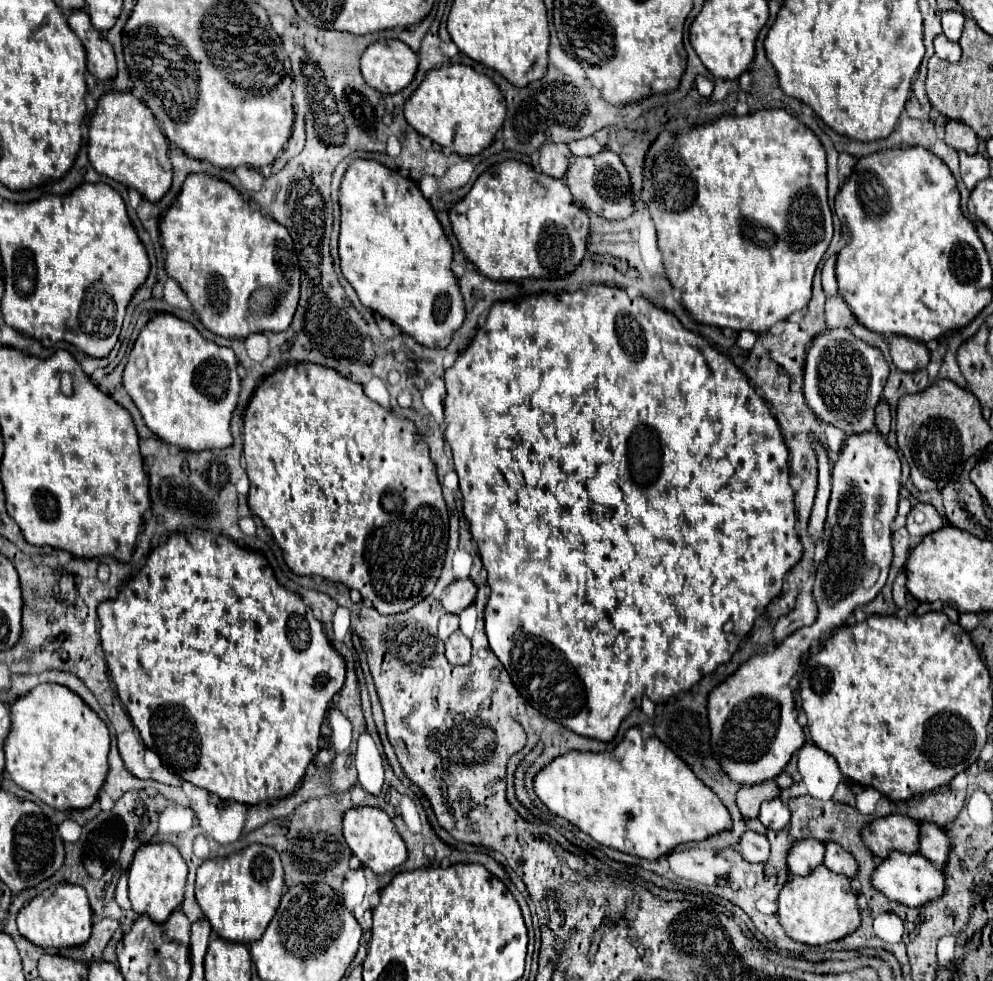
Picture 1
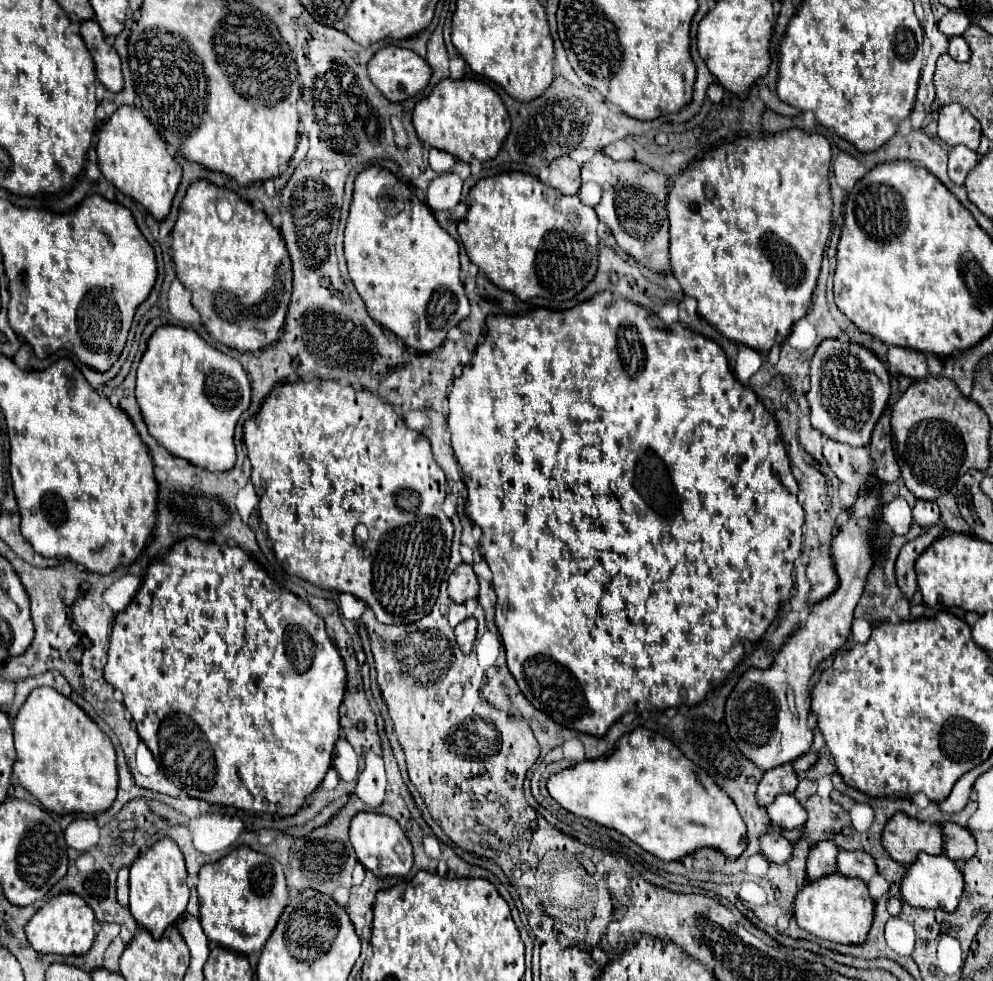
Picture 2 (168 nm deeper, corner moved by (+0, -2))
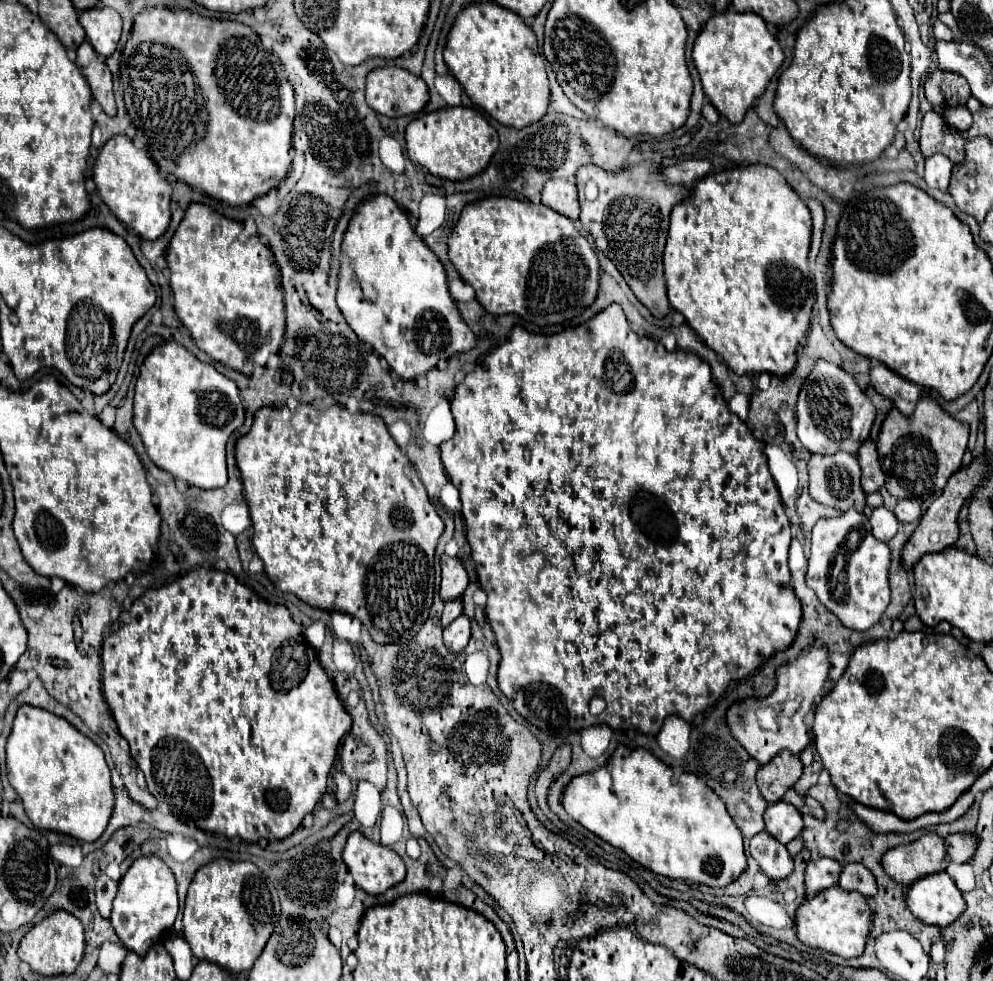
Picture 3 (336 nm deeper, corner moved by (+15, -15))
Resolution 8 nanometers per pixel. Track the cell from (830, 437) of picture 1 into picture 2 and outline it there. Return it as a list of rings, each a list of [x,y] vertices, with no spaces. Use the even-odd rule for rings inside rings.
[[[824,440],[824,458],[840,482],[848,484],[854,498],[872,486],[872,464],[866,448],[840,444],[836,440]]]

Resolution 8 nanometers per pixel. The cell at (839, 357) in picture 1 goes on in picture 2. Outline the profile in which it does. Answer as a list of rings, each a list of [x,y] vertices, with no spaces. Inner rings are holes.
[[[824,340],[816,348],[810,366],[810,420],[824,436],[852,446],[866,446],[874,424],[886,410],[890,398],[890,376],[886,366],[870,350],[840,340]]]

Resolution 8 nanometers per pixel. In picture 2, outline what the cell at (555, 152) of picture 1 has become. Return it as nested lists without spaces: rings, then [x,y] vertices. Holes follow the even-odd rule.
[[[570,156],[556,158],[550,164],[550,186],[562,194],[576,194],[580,188],[580,166]]]

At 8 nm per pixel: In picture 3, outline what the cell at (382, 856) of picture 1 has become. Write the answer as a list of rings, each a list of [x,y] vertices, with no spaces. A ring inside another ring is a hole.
[[[353,831],[345,843],[343,849],[343,861],[355,881],[355,885],[359,889],[363,889],[369,895],[381,895],[385,893],[389,887],[401,883],[405,879],[405,863],[403,859],[389,847],[383,847],[381,843],[375,843],[371,839],[367,839],[363,833]]]

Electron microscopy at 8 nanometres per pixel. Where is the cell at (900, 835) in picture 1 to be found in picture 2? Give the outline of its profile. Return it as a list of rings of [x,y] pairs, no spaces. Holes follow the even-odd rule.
[[[896,814],[884,828],[884,848],[900,864],[910,866],[920,852],[942,854],[944,834],[940,824],[920,822],[916,818]]]

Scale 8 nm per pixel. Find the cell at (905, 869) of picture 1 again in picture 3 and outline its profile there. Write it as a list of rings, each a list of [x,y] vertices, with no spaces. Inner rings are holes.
[[[941,871],[923,875],[905,893],[907,909],[923,923],[945,927],[961,915],[965,901],[953,879]]]

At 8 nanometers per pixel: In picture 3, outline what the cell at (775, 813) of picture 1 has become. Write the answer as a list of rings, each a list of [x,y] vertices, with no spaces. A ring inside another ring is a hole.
[[[779,801],[779,803],[767,807],[767,811],[765,811],[765,831],[769,835],[773,835],[779,843],[787,845],[791,839],[799,837],[801,827],[803,827],[801,813],[793,805]]]

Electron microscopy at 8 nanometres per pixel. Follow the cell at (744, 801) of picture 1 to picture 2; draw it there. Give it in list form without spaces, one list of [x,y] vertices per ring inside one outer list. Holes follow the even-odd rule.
[[[792,764],[766,770],[758,786],[758,802],[762,806],[768,806],[778,794],[792,794],[796,790],[796,784],[798,784],[798,774]]]

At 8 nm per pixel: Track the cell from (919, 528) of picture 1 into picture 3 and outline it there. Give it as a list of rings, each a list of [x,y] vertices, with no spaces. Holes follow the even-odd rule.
[[[899,501],[897,507],[895,507],[895,517],[901,521],[901,523],[913,523],[913,521],[919,521],[921,515],[923,515],[923,509],[917,501]]]

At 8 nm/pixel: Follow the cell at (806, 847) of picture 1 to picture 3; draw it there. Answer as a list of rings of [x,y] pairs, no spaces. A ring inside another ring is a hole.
[[[819,857],[807,863],[805,869],[805,891],[807,897],[813,897],[817,891],[829,889],[837,885],[837,879],[841,875],[841,865],[837,865],[833,859]]]

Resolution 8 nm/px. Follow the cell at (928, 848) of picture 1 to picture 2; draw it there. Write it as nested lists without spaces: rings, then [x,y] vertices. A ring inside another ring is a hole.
[[[944,824],[944,836],[944,854],[950,860],[968,860],[976,854],[976,840],[968,828],[962,828],[958,824]]]

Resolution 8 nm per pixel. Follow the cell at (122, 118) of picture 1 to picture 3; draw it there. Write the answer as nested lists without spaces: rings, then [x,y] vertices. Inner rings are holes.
[[[115,135],[99,149],[93,163],[93,181],[101,199],[115,213],[115,217],[131,223],[143,239],[157,239],[169,227],[171,185],[167,179],[161,179],[149,155],[143,149],[137,149],[127,135]]]

